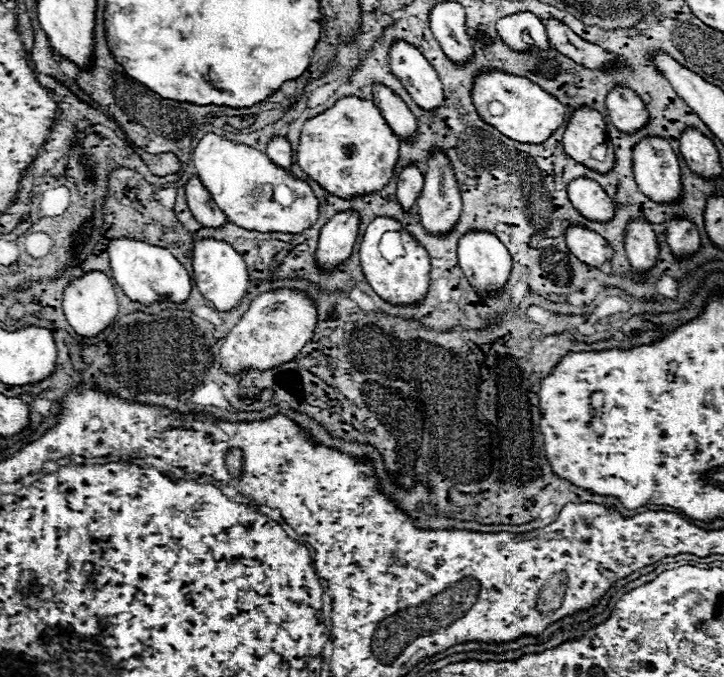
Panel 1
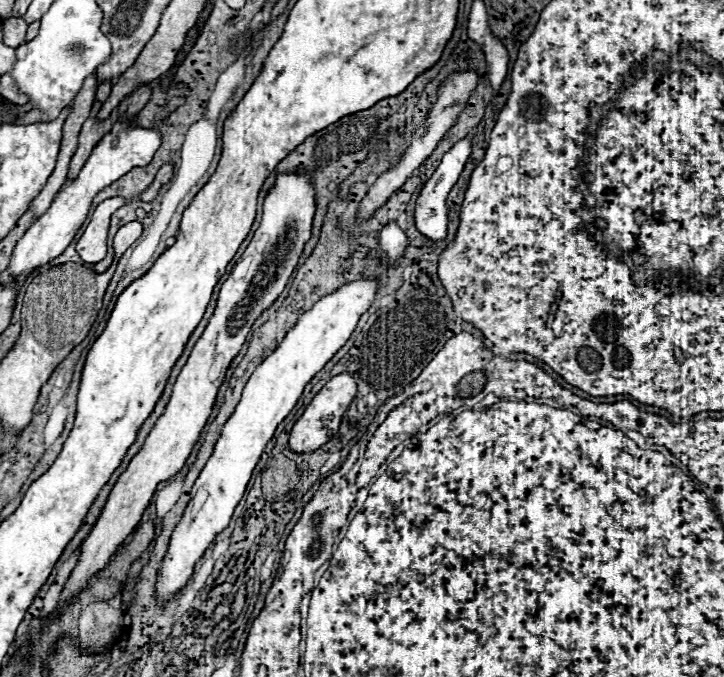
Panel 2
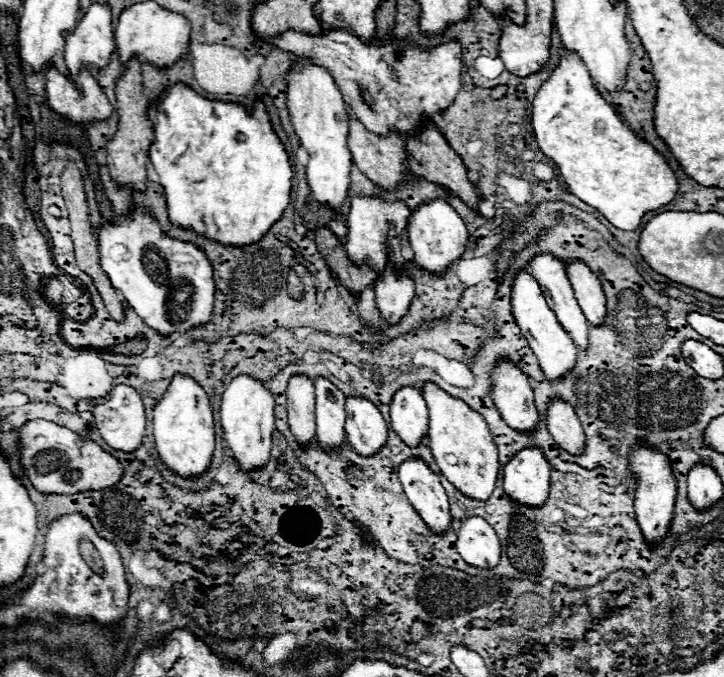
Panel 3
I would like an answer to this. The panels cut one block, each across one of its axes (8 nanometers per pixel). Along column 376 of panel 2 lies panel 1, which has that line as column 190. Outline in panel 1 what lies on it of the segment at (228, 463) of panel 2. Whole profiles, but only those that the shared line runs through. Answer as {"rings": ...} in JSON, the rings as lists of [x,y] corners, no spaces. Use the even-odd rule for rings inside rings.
{"rings":[[[112,238],[108,242],[108,256],[110,256],[110,268],[112,278],[116,284],[124,290],[124,294],[136,302],[152,304],[160,302],[164,298],[170,298],[174,302],[186,302],[188,294],[192,290],[192,280],[186,272],[186,268],[172,256],[168,248],[152,246],[142,240],[130,240],[130,238]]]}

